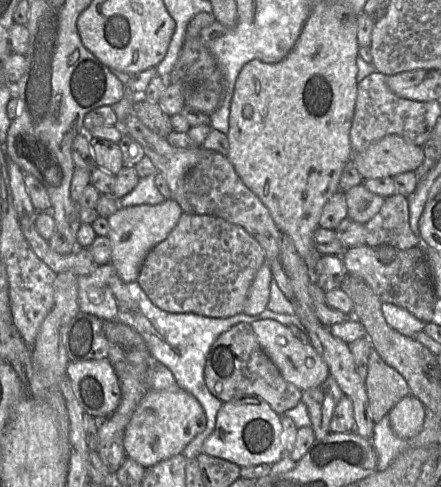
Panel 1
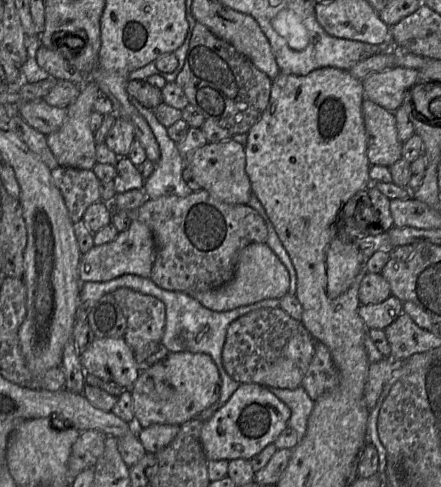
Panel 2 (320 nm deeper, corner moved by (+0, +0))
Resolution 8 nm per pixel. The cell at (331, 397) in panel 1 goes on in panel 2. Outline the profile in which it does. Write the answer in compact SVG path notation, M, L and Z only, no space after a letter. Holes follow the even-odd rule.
M322 342L315 343L314 355L302 380L301 386L315 401L339 383L339 372L329 348Z

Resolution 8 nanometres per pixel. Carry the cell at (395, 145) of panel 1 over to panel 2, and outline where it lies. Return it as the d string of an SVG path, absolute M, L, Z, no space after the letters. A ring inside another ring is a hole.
M365 98L362 114L368 136L367 155L370 164L392 166L402 158L403 146L398 136L394 112Z

